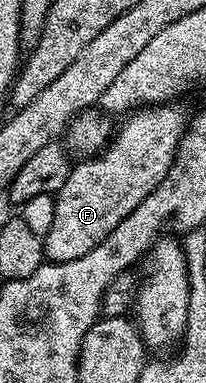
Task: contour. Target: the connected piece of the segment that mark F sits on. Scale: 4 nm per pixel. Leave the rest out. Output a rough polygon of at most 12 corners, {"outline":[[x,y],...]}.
{"outline":[[147,105],[54,195],[51,262],[80,260],[168,176],[188,114]]}

